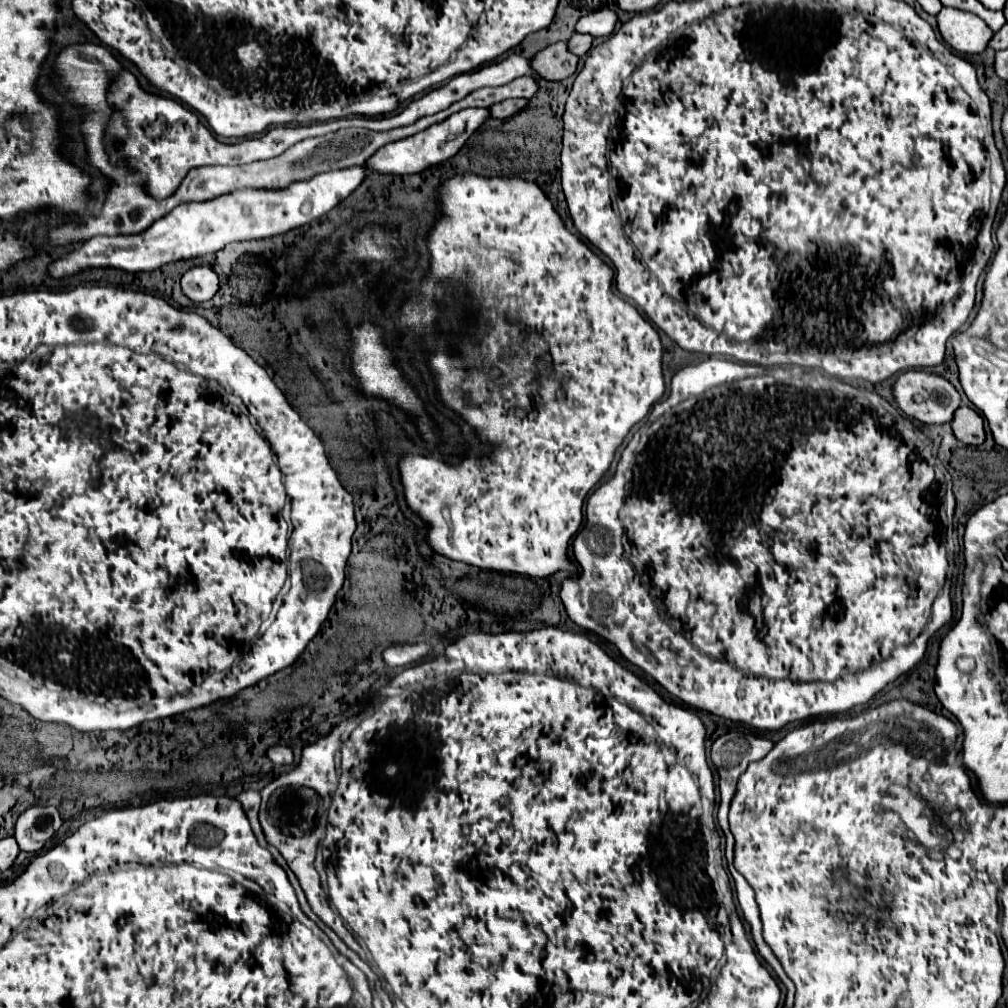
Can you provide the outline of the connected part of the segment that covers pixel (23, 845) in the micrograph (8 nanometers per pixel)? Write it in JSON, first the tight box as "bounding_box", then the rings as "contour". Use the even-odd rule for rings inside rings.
{"bounding_box":[15,805,61,851],"contour":[[[33,805],[19,815],[15,839],[21,851],[39,851],[61,827],[59,809],[53,805]]]}

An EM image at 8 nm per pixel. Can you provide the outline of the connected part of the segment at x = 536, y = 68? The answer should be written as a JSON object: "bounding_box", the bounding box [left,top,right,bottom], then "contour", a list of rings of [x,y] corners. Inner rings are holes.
{"bounding_box":[529,43,579,81],"contour":[[[555,43],[529,59],[531,71],[545,81],[561,81],[575,73],[579,57],[567,51],[567,43]]]}

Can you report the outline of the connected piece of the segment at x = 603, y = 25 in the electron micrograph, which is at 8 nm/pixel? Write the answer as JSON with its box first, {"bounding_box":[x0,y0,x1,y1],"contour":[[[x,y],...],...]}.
{"bounding_box":[575,9,617,37],"contour":[[[609,9],[593,11],[589,15],[583,15],[575,23],[575,31],[577,33],[587,33],[591,37],[609,37],[615,29],[615,21],[617,21],[615,11],[609,11]]]}

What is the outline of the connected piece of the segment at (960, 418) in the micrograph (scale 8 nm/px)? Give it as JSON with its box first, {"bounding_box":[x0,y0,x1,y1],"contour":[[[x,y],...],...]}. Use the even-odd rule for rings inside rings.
{"bounding_box":[951,405,985,445],"contour":[[[961,405],[951,421],[953,435],[965,445],[981,445],[985,441],[985,423],[969,405]]]}

